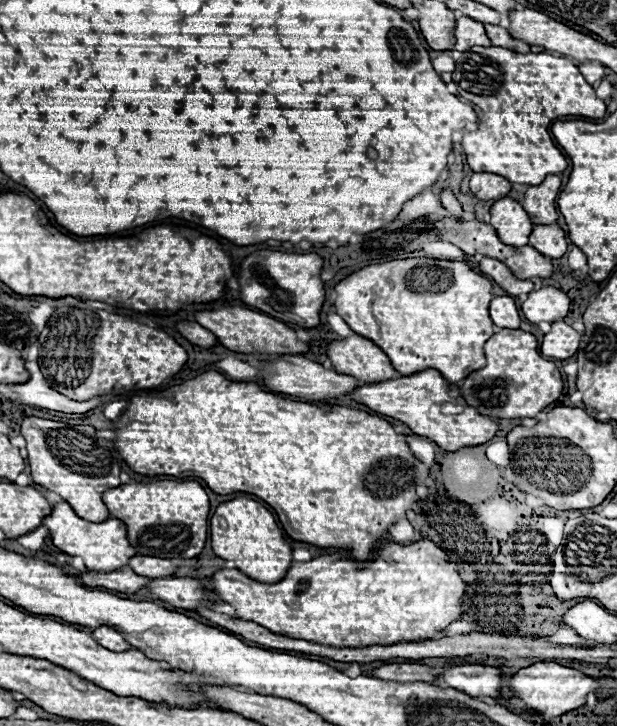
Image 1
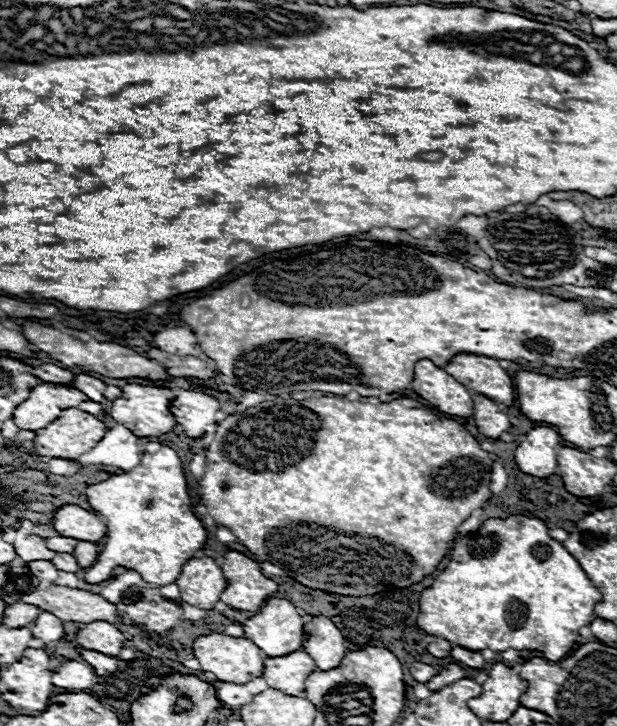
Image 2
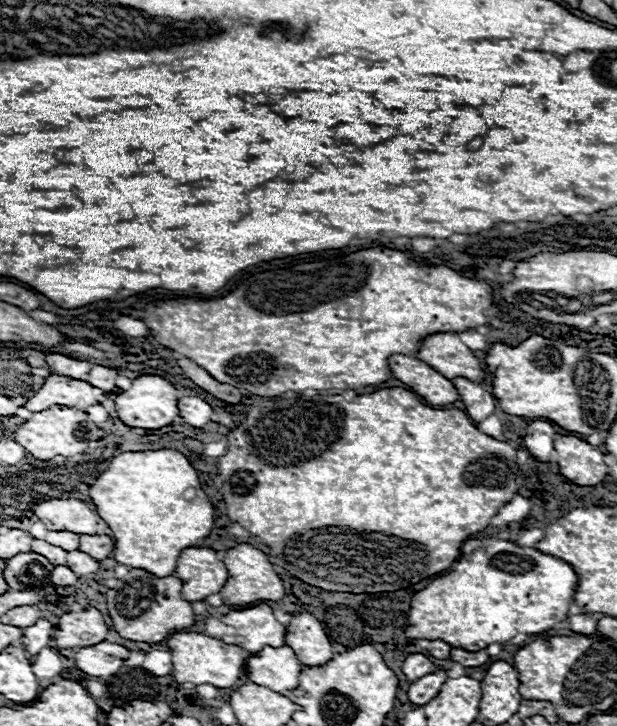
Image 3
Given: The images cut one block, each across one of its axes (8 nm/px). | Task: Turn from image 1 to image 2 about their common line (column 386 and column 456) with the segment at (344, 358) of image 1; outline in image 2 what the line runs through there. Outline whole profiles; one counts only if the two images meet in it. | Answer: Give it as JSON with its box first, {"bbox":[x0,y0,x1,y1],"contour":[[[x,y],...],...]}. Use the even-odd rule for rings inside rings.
{"bbox":[444,354,516,408],"contour":[[[458,354],[444,370],[450,372],[468,390],[484,394],[498,404],[510,408],[516,402],[514,380],[494,358]]]}

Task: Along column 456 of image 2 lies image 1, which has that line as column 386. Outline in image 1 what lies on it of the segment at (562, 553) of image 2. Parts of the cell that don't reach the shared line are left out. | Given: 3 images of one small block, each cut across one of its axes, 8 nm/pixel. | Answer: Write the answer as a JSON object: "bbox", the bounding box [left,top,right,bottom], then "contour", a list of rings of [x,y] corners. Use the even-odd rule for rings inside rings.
{"bbox":[212,538,468,648],"contour":[[[420,538],[414,544],[400,546],[396,542],[382,542],[376,548],[374,556],[380,556],[380,568],[376,562],[358,562],[348,552],[318,556],[308,562],[294,562],[284,580],[276,584],[264,584],[248,578],[240,570],[224,568],[212,576],[216,594],[232,604],[242,620],[252,620],[260,626],[270,628],[272,632],[296,638],[318,642],[338,648],[366,648],[366,646],[392,646],[398,642],[416,642],[432,640],[444,632],[452,622],[460,620],[464,614],[464,596],[468,582],[460,578],[456,562],[450,562],[444,550],[440,550],[432,540]]]}

